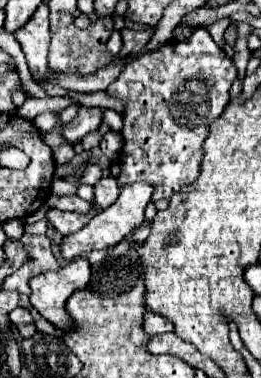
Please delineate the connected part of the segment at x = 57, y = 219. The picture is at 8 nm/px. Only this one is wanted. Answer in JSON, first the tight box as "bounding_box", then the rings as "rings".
{"bounding_box":[47,204,101,236],"rings":[[[97,204],[91,206],[91,210],[89,210],[87,216],[85,216],[85,214],[77,214],[77,212],[49,210],[49,212],[47,212],[47,220],[49,220],[63,236],[67,236],[67,234],[73,234],[73,232],[81,230],[93,216],[97,216],[97,212],[101,212],[101,206],[97,206]]]}

